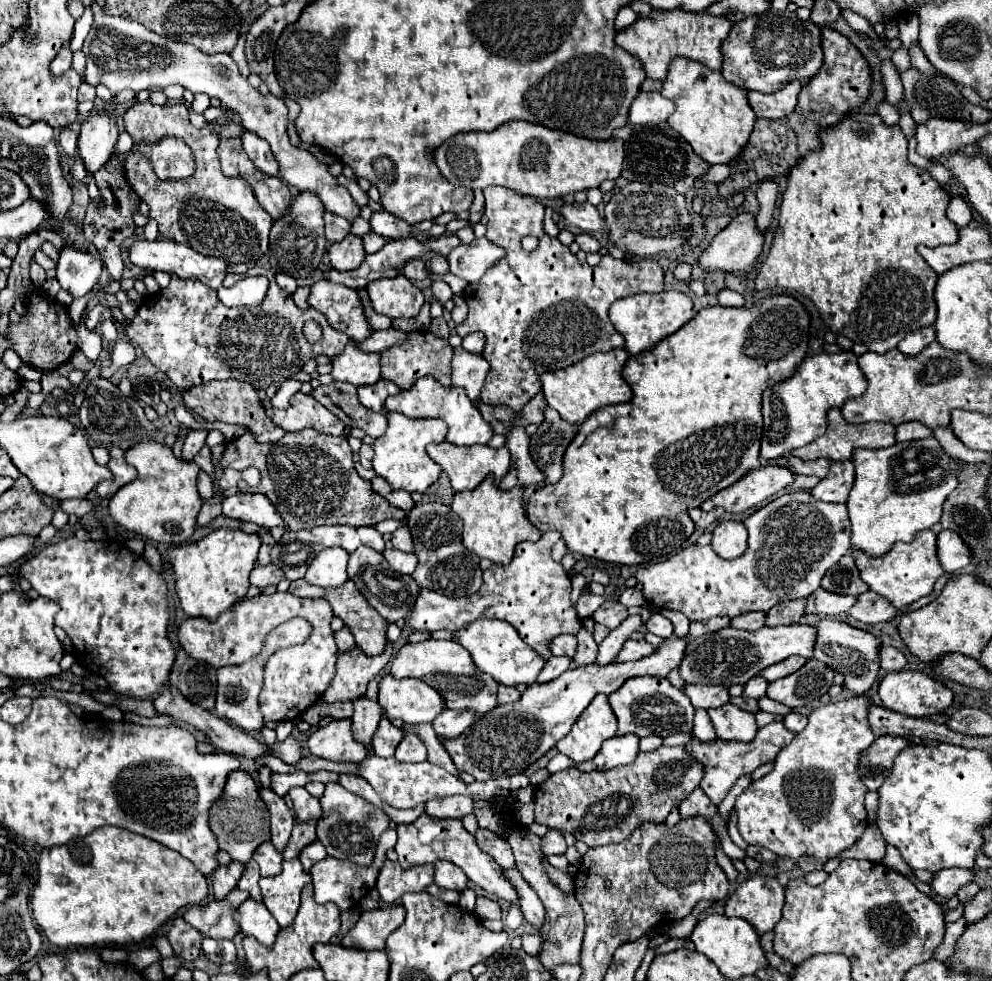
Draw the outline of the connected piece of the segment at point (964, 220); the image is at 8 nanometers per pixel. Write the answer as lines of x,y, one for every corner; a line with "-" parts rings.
953,197
949,207
947,207
947,217
957,225
957,227
967,227
971,221
971,207
961,199

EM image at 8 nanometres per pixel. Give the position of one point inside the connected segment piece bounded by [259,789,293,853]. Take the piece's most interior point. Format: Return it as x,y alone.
281,819

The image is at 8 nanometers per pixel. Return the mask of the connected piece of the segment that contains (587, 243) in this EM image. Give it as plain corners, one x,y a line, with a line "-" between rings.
587,233
577,235
577,237
575,237
575,241
579,243
579,247
581,247
585,253
597,253
597,251
601,249
599,241
597,241
593,235
587,235

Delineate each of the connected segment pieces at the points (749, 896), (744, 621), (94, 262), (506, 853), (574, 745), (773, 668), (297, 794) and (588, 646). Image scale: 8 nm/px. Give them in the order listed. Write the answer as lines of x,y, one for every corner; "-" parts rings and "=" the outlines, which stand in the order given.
751,875
725,903
725,915
747,919
755,931
763,935
771,931
781,919
783,901
783,887
775,877
=
747,613
747,615
739,615
739,617
731,619
729,625
735,629
757,631
759,627
763,627
763,619
765,619
765,613
=
65,247
57,263
57,279
63,289
71,291
73,297
89,293
101,275
101,261
89,253
81,253
75,247
=
479,829
475,833
475,839
477,839
477,845
489,853
503,869
513,869
515,867
515,859
513,859
513,853
511,853
511,847
507,845
505,839
489,833
487,829
=
597,695
579,715
573,729
557,743
557,749
575,763
593,759
601,743
617,733
617,719
607,703
607,695
=
789,657
781,663
775,663
775,665
769,665
767,669
761,671
761,675
767,679
767,681
775,681
775,679
781,679
781,677
787,677
791,673
795,673
799,667
805,665
805,657
=
293,787
289,791
291,801
293,801
293,809
295,809
295,821
297,823
309,823
309,821
317,821
321,817
321,803
319,799
315,799
313,795
309,795
305,791
305,787
=
581,629
577,633
577,653
573,657
573,665
581,667
587,663
595,663
595,657
597,657
597,643
593,641
593,635

